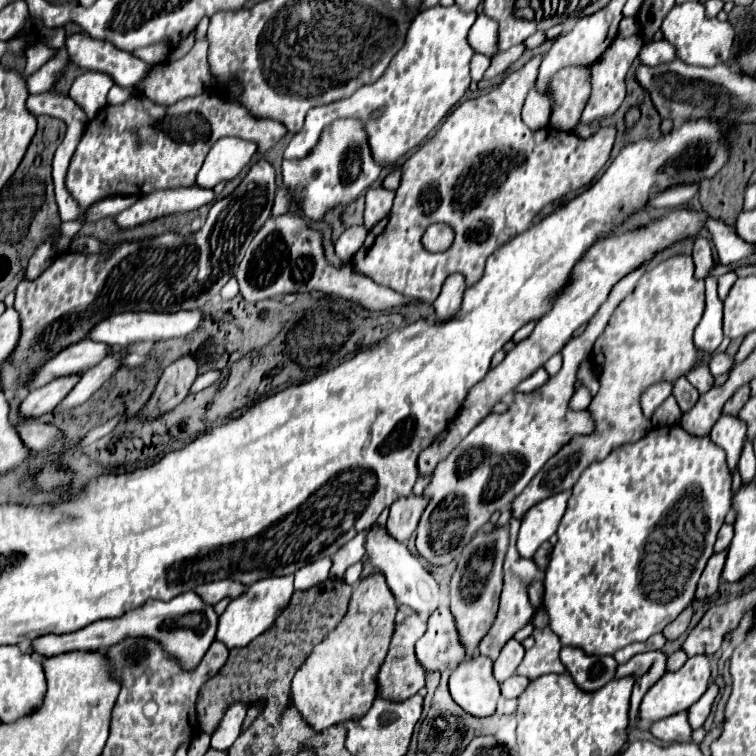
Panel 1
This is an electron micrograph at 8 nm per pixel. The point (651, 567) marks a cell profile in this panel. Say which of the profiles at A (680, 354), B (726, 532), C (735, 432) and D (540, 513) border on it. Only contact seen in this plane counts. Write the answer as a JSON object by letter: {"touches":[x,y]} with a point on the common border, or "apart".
{"A":{"touches":[608,455]},"B":{"touches":[716,537]},"C":{"touches":[724,453]},"D":{"touches":[565,511]}}

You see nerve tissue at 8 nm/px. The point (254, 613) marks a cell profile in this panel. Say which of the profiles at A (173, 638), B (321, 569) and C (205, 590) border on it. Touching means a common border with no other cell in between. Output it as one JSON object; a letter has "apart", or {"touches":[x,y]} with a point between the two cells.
{"A":{"touches":[218,620]},"B":{"touches":[293,584]},"C":{"touches":[240,595]}}

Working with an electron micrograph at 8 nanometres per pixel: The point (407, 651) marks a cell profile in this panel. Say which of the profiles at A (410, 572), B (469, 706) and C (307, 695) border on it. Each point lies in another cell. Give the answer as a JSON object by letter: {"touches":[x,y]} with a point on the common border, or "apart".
{"A":{"touches":[417,613]},"B":"apart","C":{"touches":[383,658]}}

